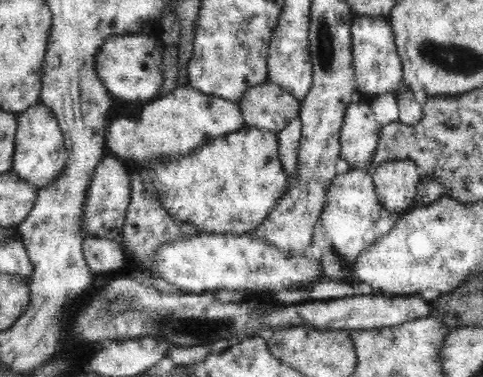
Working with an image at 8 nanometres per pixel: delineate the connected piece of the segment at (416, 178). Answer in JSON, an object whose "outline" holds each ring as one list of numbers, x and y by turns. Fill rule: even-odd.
{"outline":[[411,159,387,161,373,172,379,202,390,213,404,216,417,195,421,173]]}

